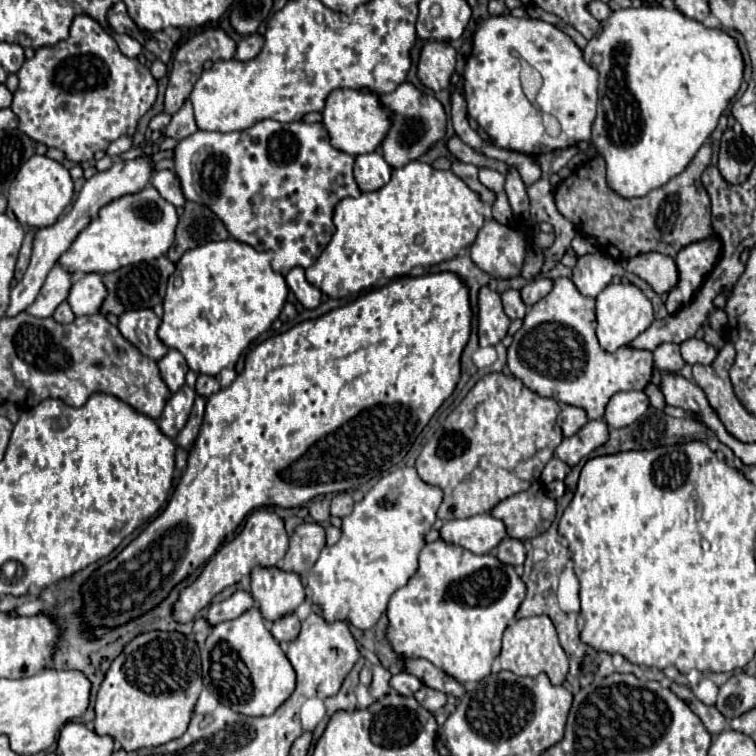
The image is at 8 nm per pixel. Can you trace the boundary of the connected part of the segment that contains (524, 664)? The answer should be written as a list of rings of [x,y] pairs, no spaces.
[[[546,615],[512,621],[504,631],[502,651],[500,651],[498,659],[500,659],[500,665],[504,671],[512,671],[516,675],[536,677],[538,673],[546,673],[552,685],[562,685],[566,681],[568,657],[558,643],[558,633],[556,633],[554,623]]]

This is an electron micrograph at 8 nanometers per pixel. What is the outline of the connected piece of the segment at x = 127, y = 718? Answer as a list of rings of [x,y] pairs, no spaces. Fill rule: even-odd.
[[[178,631],[142,633],[112,661],[100,685],[94,731],[112,737],[124,751],[164,745],[186,731],[202,689],[198,645],[192,637],[184,637]]]

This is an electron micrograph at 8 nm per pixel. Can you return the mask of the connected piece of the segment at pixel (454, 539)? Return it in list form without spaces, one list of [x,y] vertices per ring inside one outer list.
[[[490,513],[474,515],[468,519],[446,521],[440,529],[440,537],[446,543],[460,545],[476,555],[492,553],[496,545],[506,537],[506,525]]]

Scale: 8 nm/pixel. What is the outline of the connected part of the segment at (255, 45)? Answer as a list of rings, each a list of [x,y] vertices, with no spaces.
[[[254,33],[254,35],[248,35],[244,37],[240,43],[238,43],[238,49],[236,49],[236,55],[234,59],[236,61],[250,61],[258,55],[258,51],[262,49],[262,43],[264,43],[264,37]]]

